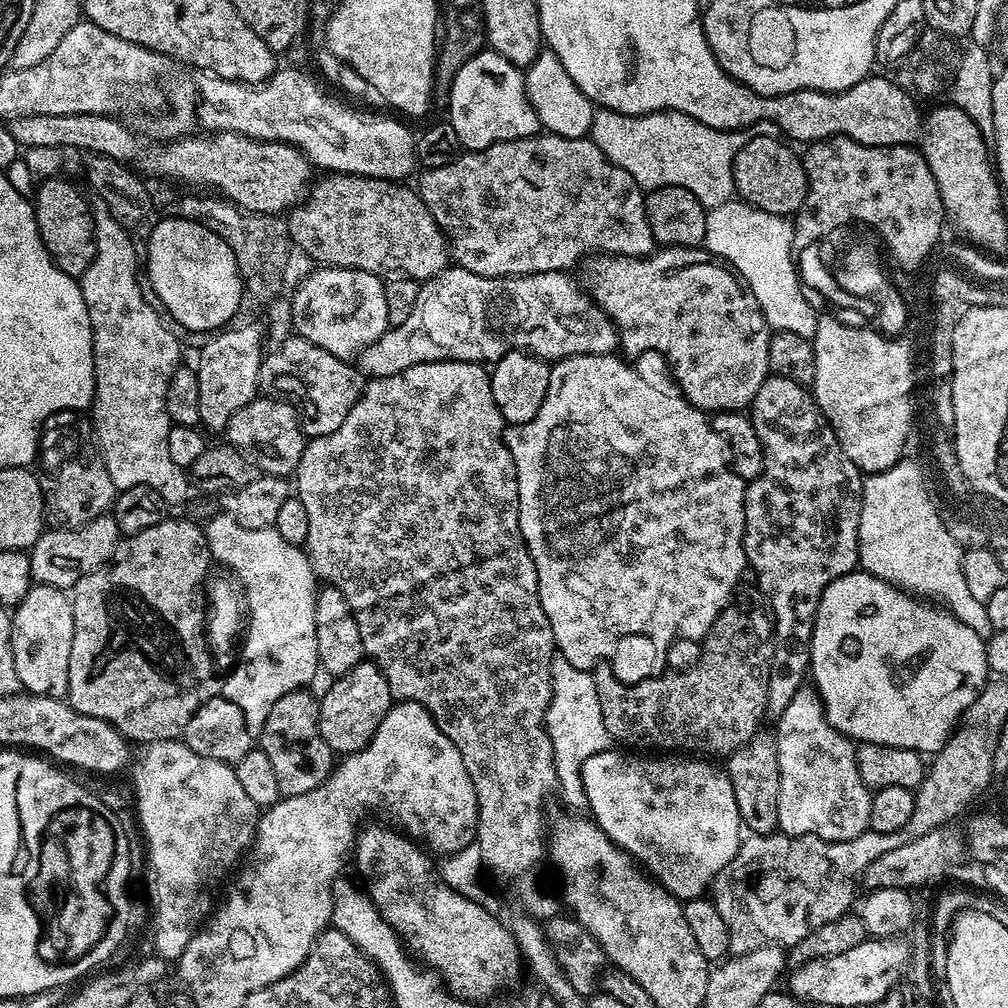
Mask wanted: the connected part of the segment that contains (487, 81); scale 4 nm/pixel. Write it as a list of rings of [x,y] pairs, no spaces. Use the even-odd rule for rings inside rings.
[[[481,50],[458,70],[446,105],[446,120],[454,126],[461,149],[481,152],[502,142],[525,140],[541,131],[538,114],[524,89],[524,77],[515,64],[491,50]]]

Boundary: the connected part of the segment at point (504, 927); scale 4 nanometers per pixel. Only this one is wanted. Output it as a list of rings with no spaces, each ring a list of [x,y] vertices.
[[[365,823],[359,829],[354,845],[356,868],[360,871],[361,878],[368,880],[366,885],[368,897],[372,899],[384,921],[396,931],[397,937],[409,953],[421,965],[438,974],[453,996],[465,1002],[488,1000],[499,988],[514,983],[520,976],[522,955],[518,942],[512,936],[511,927],[505,921],[503,924],[494,913],[487,912],[489,909],[485,905],[466,898],[461,892],[455,892],[444,881],[437,865],[436,868],[432,865],[433,857],[423,847],[413,843],[407,835],[383,823],[371,823]]]

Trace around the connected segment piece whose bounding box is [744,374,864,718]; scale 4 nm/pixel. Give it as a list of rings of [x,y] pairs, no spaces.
[[[769,375],[751,402],[750,419],[762,442],[764,469],[758,478],[747,481],[744,489],[744,558],[764,591],[763,599],[774,621],[766,712],[769,717],[779,718],[786,706],[790,706],[790,698],[805,687],[812,663],[816,611],[826,586],[848,572],[857,571],[860,562],[860,495],[864,482],[860,468],[846,458],[830,422],[816,404],[815,396],[797,380]]]

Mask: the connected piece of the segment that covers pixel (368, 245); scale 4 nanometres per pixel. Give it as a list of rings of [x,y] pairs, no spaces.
[[[324,174],[321,177],[286,216],[293,245],[317,260],[317,265],[403,274],[417,282],[449,267],[448,239],[434,222],[419,191],[411,192],[403,183],[376,180],[373,176]]]

